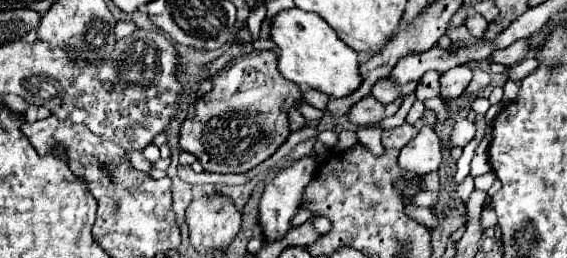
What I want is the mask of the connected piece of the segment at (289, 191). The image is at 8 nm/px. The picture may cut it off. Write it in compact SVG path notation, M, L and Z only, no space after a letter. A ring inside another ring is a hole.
M307 155L307 157L297 159L291 167L283 169L281 173L277 173L275 179L267 183L267 187L261 193L261 203L259 203L259 223L263 225L263 235L265 235L267 241L281 239L291 229L289 221L297 213L303 189L311 183L315 171L317 171L317 161L315 161L315 157Z

